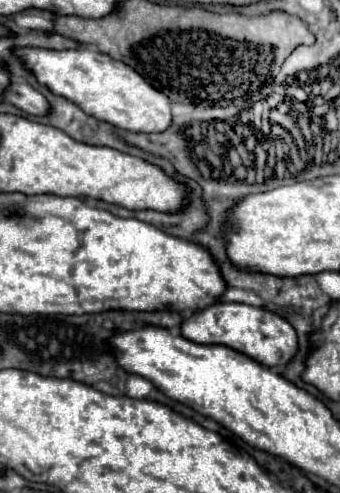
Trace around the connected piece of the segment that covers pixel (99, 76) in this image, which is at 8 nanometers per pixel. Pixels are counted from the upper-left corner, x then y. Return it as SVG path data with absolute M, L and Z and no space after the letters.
M91 46L61 52L21 48L17 54L23 58L25 68L31 70L53 94L71 100L97 120L109 122L127 132L165 132L171 126L171 100L137 74L137 70Z

